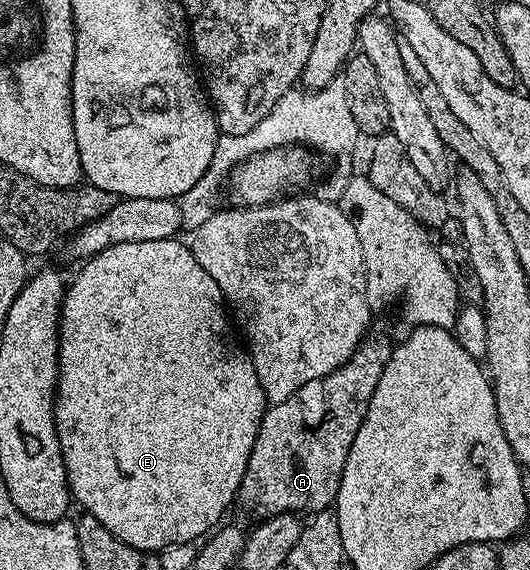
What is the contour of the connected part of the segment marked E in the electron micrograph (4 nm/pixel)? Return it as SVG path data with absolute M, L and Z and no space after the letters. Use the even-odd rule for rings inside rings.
M173 238L171 240L159 240L158 242L122 242L118 246L110 246L98 254L87 257L81 263L84 265L81 266L80 273L67 285L64 303L60 305L60 373L56 379L56 433L68 475L68 491L72 493L73 501L77 505L80 503L87 515L98 518L98 522L102 522L102 526L106 526L106 530L110 530L110 534L114 534L114 538L126 542L126 546L134 546L143 552L155 552L157 554L166 546L190 544L207 537L225 519L225 517L223 518L224 511L237 499L240 483L246 474L246 466L250 462L250 454L254 450L256 435L266 411L264 391L258 382L258 374L252 365L251 355L245 349L243 352L242 349L236 348L236 340L232 337L233 325L230 323L230 316L226 311L226 301L218 282L214 282L214 278L210 278L210 274L206 274L206 270L202 270L202 266L198 266L198 258L194 258L191 247L187 243L179 244L178 241L179 239Z

